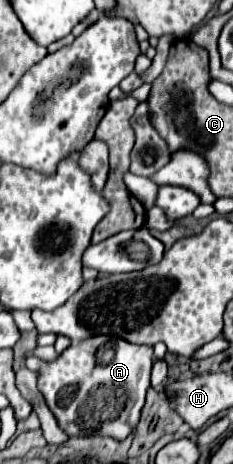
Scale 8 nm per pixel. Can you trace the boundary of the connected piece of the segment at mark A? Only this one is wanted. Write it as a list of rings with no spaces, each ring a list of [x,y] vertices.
[[[94,336],[72,344],[52,364],[40,358],[28,358],[26,368],[40,374],[38,388],[60,428],[70,436],[102,434],[124,440],[138,424],[144,396],[150,388],[152,348],[136,346],[120,338],[108,340],[106,336]]]

